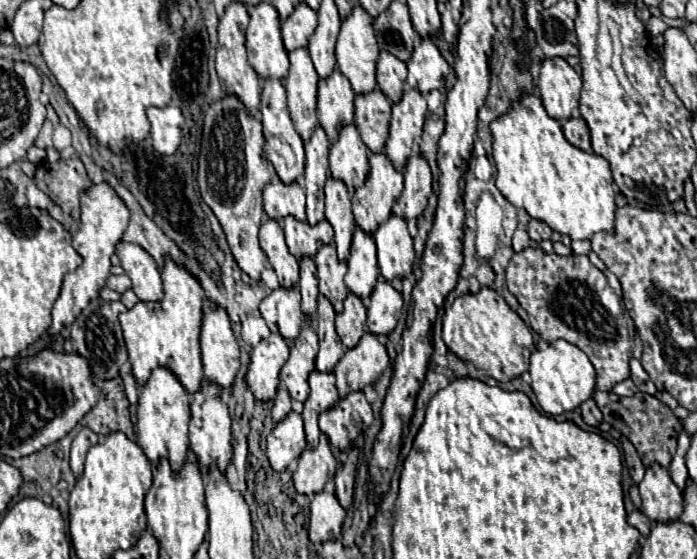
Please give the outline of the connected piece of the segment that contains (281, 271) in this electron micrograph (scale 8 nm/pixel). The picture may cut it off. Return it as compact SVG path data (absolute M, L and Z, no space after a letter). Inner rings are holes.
M267 219L261 229L259 229L259 243L261 249L265 251L273 271L277 273L279 285L285 289L291 289L291 285L297 285L299 281L299 261L289 253L283 229L279 227L277 221Z

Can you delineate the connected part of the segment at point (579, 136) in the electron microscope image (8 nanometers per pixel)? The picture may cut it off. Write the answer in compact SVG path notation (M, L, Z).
M571 117L567 121L561 121L561 127L563 127L563 133L569 143L573 143L575 147L579 147L583 151L589 151L589 153L593 151L591 141L589 141L589 129L587 129L587 123L583 121L583 117Z

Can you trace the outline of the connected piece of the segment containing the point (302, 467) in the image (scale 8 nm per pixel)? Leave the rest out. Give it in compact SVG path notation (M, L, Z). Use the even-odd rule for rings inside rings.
M321 435L319 445L315 449L305 449L299 457L297 471L293 473L297 493L309 497L323 491L327 481L333 479L335 469L337 469L337 461L331 453L329 441L325 435Z

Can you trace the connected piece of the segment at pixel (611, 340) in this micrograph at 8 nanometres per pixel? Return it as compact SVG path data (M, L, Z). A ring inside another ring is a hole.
M527 247L513 253L505 273L509 291L529 315L531 329L547 343L565 339L577 345L597 371L599 391L609 391L615 383L631 377L629 359L633 341L623 317L621 299L587 255L561 257L557 253L545 253L541 247Z

